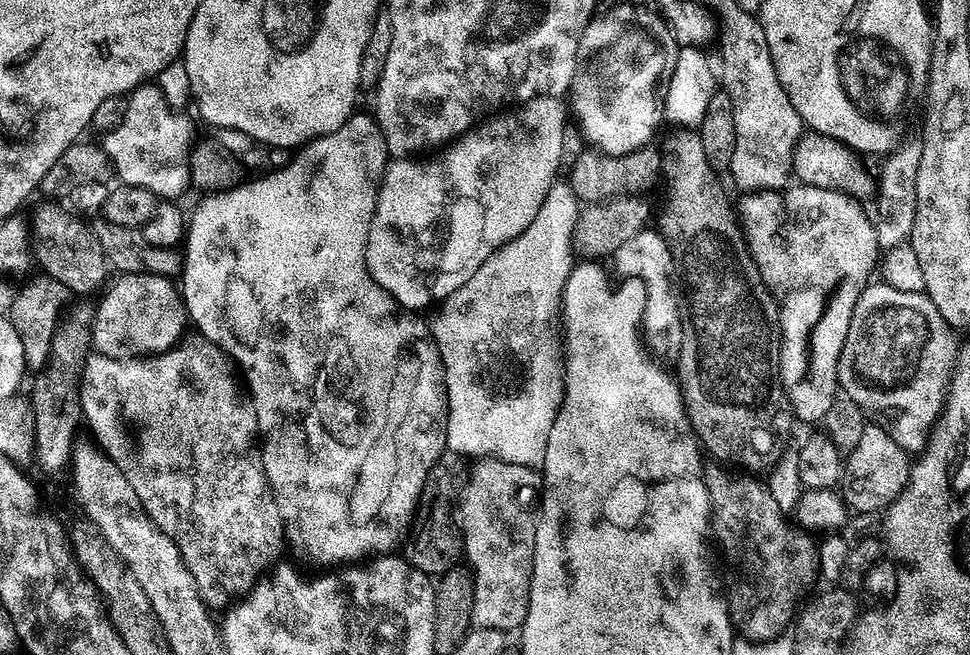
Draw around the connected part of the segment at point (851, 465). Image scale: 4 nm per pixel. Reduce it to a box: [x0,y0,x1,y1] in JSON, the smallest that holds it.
[846,422,909,514]

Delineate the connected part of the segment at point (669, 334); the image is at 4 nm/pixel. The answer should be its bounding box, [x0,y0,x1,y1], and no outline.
[614,230,686,350]

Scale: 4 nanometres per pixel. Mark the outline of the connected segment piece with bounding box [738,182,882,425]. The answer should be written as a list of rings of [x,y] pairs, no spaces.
[[[793,183],[783,190],[752,190],[738,200],[738,219],[741,228],[744,229],[744,239],[748,242],[748,248],[752,256],[756,259],[756,265],[760,267],[762,278],[766,286],[772,289],[773,296],[776,297],[780,305],[780,381],[784,384],[784,391],[790,401],[790,408],[796,411],[796,416],[800,420],[805,420],[808,424],[819,425],[823,421],[831,404],[838,397],[838,366],[840,365],[840,355],[842,346],[846,342],[846,334],[850,330],[850,318],[854,314],[854,306],[862,294],[862,290],[868,287],[873,279],[872,271],[877,271],[878,261],[882,256],[882,249],[876,237],[876,225],[873,217],[863,208],[861,201],[855,196],[848,195],[847,192],[839,192],[837,188],[819,188],[813,184]]]

